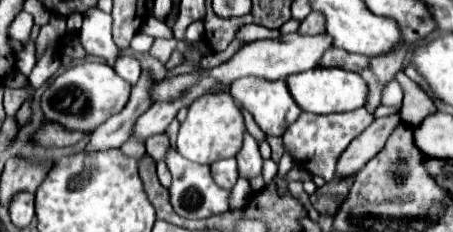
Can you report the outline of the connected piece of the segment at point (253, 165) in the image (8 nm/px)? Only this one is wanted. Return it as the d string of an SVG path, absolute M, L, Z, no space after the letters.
M250 133L244 135L244 145L238 151L236 161L238 161L238 173L240 173L240 177L244 177L244 179L250 181L250 179L262 175L262 163L264 161L260 157L258 143L256 143L256 139Z

